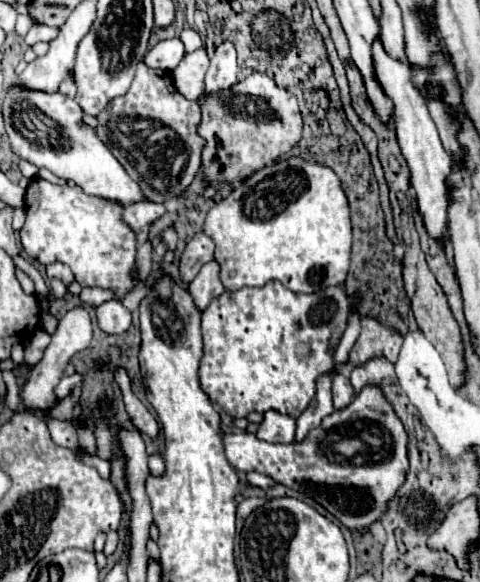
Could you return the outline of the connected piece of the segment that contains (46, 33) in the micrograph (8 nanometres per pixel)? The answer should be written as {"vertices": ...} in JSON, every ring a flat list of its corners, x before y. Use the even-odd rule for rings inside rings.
{"vertices":[[36,25,36,27,32,27,32,29,28,31,28,35,24,37,24,41,26,41,26,45,34,45,34,43,38,43,38,41,50,41,50,39,54,39,56,33,58,33,56,27]]}

